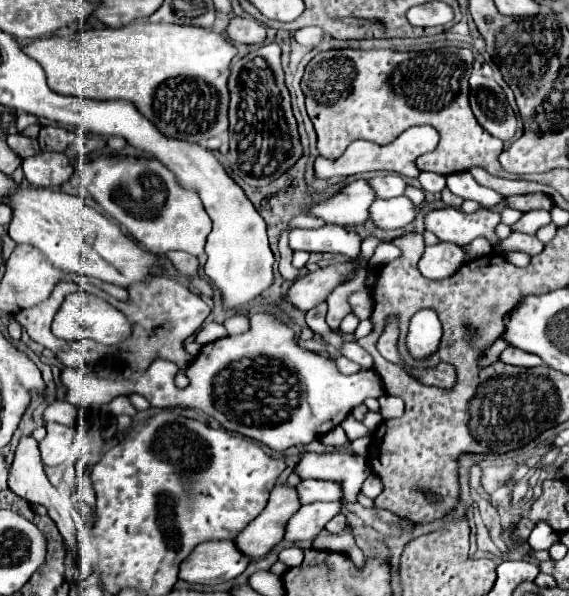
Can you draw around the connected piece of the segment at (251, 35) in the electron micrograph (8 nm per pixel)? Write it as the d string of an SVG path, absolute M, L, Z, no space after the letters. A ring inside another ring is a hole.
M234 17L230 19L226 27L226 35L234 43L258 43L260 45L266 37L266 27L252 17Z

